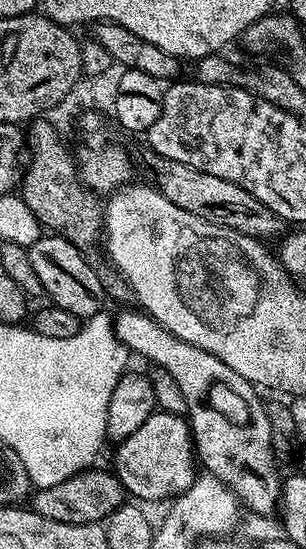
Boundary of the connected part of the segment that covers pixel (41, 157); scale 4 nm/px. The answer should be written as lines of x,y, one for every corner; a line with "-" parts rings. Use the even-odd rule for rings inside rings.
37,117
27,124
26,166
18,183
18,194
26,201
26,205
30,205
30,213
34,213
41,228
62,236
75,247
89,249
95,243
97,246
104,234
104,207
96,200
99,199
97,192
86,186
81,168
78,163
76,167
76,159
72,156
71,149
64,144
59,129
46,120
47,118

